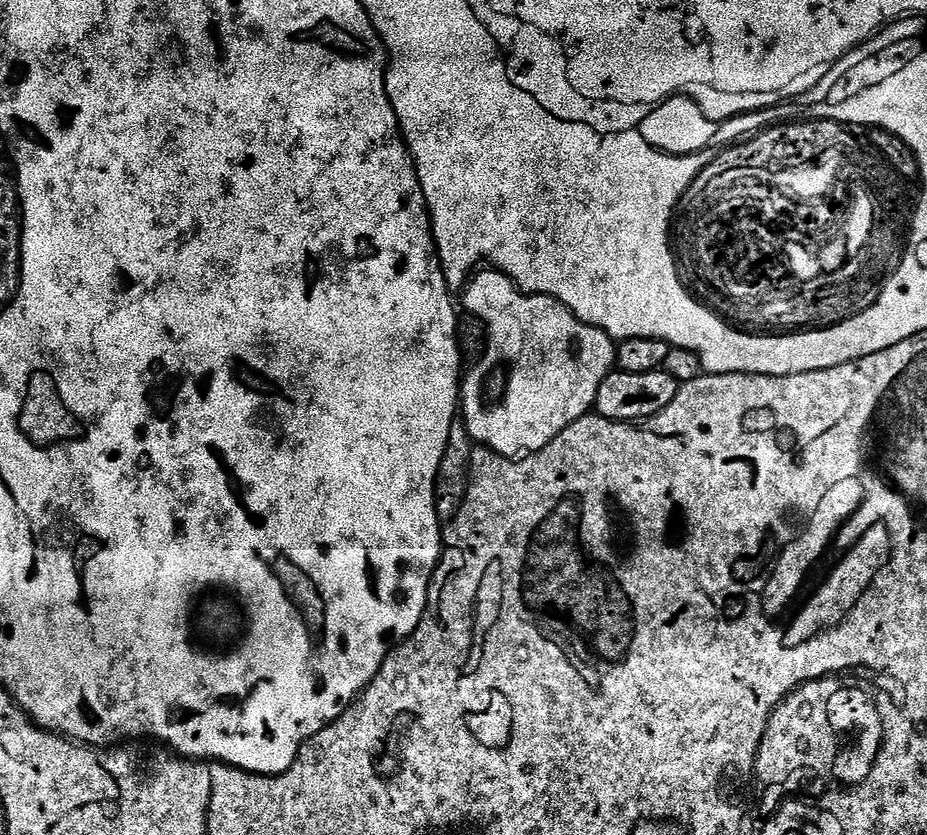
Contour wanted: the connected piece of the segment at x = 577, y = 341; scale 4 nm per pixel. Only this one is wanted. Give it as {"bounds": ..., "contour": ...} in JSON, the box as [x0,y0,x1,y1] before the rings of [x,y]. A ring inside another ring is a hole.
{"bounds":[462,271,616,458],"contour":[[[477,271],[469,279],[462,295],[465,310],[477,316],[488,331],[488,345],[480,361],[467,369],[472,380],[466,380],[468,414],[462,418],[464,427],[477,445],[494,450],[497,456],[523,458],[545,448],[559,432],[566,430],[566,426],[593,411],[598,386],[602,386],[616,362],[616,344],[612,337],[606,335],[601,328],[581,324],[579,318],[561,300],[521,292],[504,272]],[[500,360],[508,360],[508,364],[512,364],[512,388],[508,388],[508,400],[504,400],[500,408],[492,408],[492,412],[488,412],[490,374],[500,364]]]}

